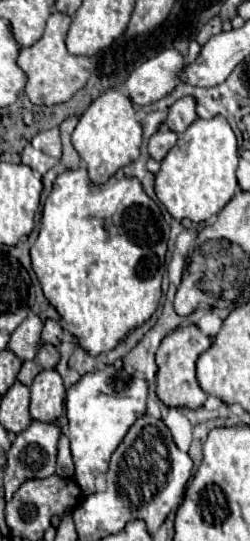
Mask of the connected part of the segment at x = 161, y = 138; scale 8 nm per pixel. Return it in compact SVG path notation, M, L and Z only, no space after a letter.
M163 125L157 133L151 135L149 139L149 155L155 157L157 161L161 161L165 157L165 153L177 143L177 133L171 131L167 125Z

